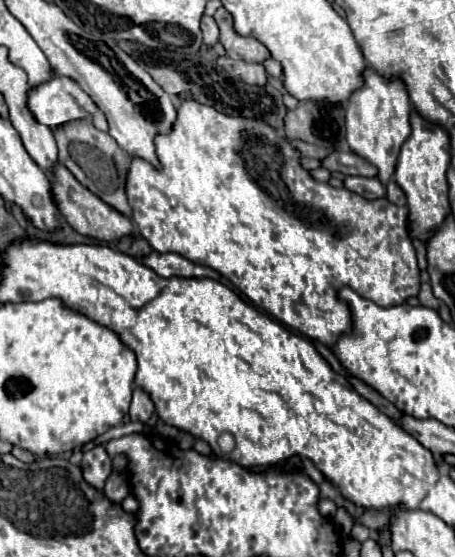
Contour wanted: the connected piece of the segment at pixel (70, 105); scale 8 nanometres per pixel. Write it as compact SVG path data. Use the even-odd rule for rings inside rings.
M55 76L51 82L43 82L43 86L31 88L27 94L27 108L39 124L49 128L57 128L97 110L77 82L59 76Z

